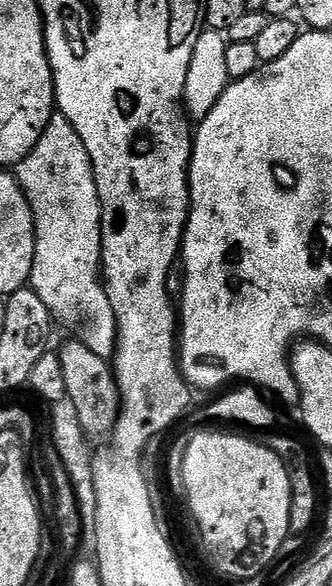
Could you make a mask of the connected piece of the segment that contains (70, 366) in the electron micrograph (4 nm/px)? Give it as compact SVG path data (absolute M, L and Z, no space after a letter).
M69 339L63 347L59 347L62 374L65 375L67 394L75 403L79 413L80 424L87 437L109 435L115 428L120 414L120 391L116 388L113 367L85 341Z

